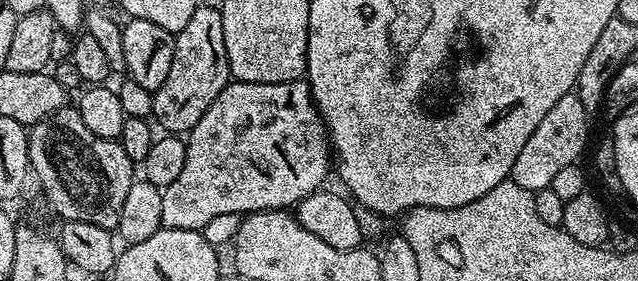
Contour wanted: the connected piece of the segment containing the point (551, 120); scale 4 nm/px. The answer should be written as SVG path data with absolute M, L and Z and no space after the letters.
M576 93L562 96L562 100L558 100L558 104L550 108L550 112L546 112L538 128L534 128L534 133L530 135L530 140L526 140L522 152L518 152L518 160L514 160L510 175L511 181L517 182L529 192L549 189L560 169L575 166L581 161L580 153L588 142L588 118L590 111Z

